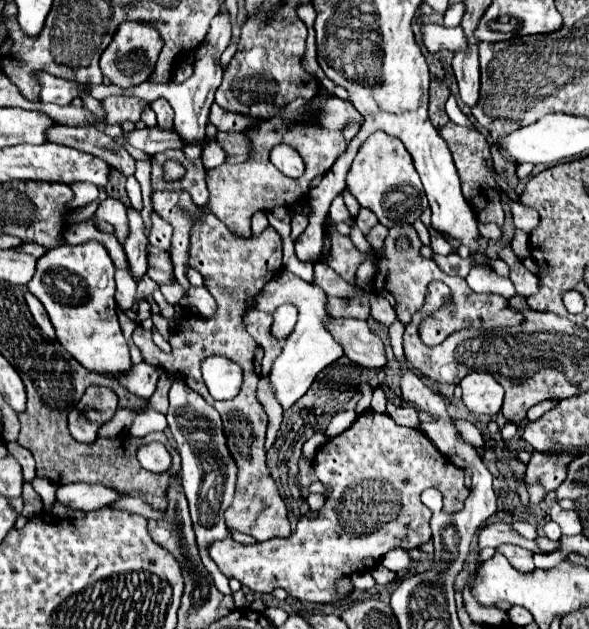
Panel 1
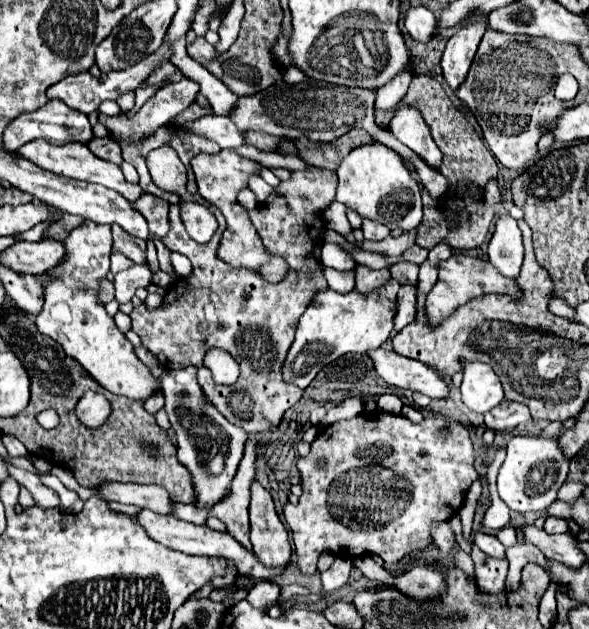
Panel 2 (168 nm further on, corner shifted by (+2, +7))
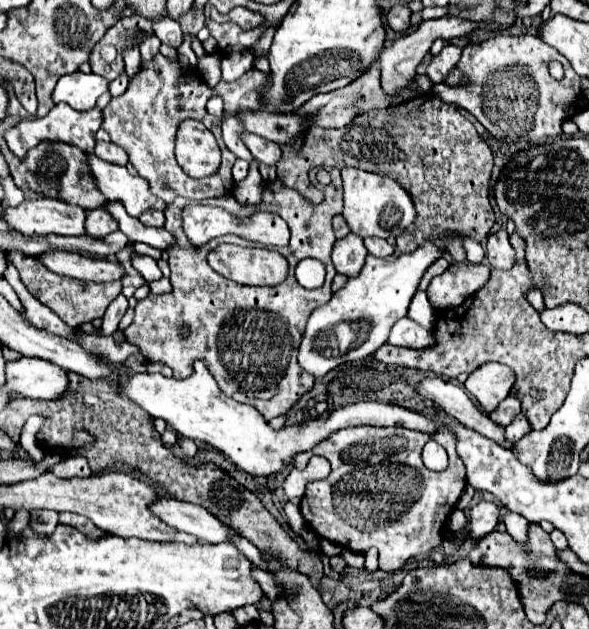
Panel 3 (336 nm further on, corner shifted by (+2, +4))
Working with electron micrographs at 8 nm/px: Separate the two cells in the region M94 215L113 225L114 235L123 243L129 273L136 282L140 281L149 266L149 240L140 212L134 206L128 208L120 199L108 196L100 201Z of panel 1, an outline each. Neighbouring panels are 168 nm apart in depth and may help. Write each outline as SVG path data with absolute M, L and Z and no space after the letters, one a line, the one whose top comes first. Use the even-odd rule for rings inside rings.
M108 196L106 199L100 201L94 213L99 220L113 225L113 233L120 243L123 243L129 232L129 226L127 226L127 210L128 207L120 199L114 199L114 197Z
M131 206L127 210L128 236L123 240L123 248L129 264L129 273L136 282L147 273L149 266L149 240L145 224L138 210Z

